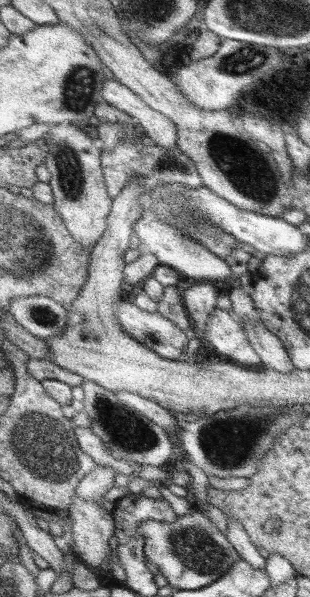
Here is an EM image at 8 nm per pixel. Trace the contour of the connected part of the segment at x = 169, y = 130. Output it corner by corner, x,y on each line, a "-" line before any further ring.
104,79
102,101
132,117
132,121
142,127
142,131
148,135
148,139
152,139
154,145
160,145
164,149
176,147
176,125
168,117
150,109
140,97
136,97
118,81

